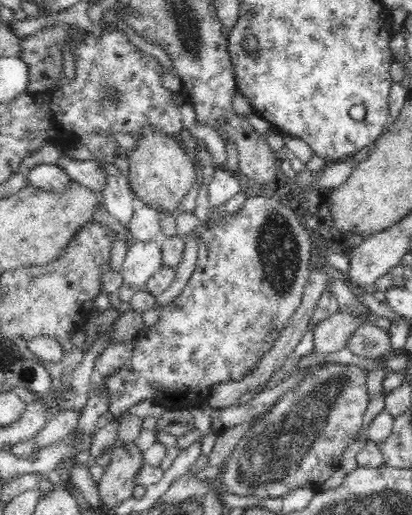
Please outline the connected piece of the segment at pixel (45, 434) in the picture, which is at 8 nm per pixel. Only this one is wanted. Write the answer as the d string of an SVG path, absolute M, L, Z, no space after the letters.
M72 406L66 408L50 417L42 430L36 434L34 439L39 449L44 449L60 442L66 436L72 434L78 428L80 412Z

